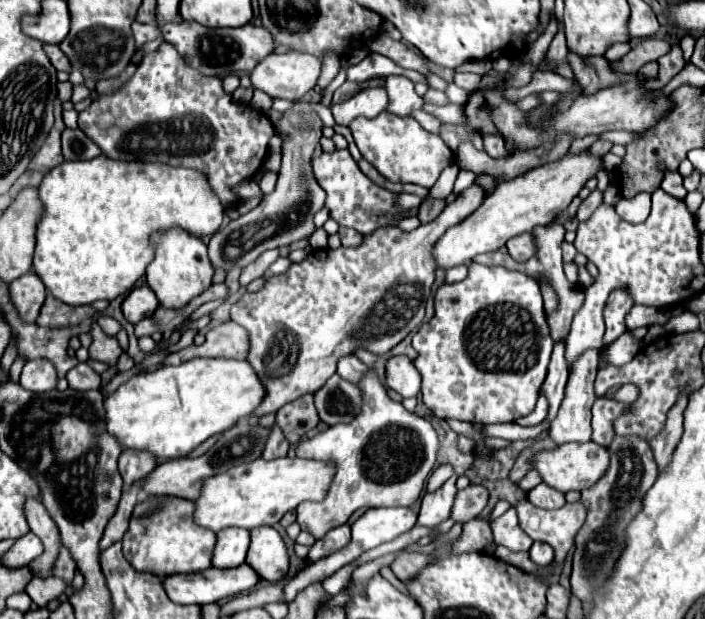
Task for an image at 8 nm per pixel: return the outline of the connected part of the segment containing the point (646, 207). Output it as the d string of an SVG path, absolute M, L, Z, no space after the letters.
M639 193L633 199L621 199L615 205L615 211L621 219L625 219L629 223L643 223L651 211L651 195Z

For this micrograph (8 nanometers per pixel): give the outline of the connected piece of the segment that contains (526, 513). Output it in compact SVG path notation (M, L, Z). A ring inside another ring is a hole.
M529 501L515 505L521 529L533 539L549 543L555 549L555 563L563 565L565 555L575 543L575 535L585 523L587 509L577 503L565 503L563 509L547 511L531 505Z

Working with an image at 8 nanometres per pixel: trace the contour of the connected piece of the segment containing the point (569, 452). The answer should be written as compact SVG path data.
M593 441L565 443L535 455L535 469L541 473L543 483L547 483L553 489L559 489L561 493L589 489L591 485L595 485L595 481L599 481L599 477L603 477L603 473L607 471L607 465L609 465L607 449L601 445L595 445Z

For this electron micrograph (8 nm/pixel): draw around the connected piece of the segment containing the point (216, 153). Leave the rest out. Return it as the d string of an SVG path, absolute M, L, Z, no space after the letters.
M163 43L159 51L145 55L137 73L121 91L101 95L89 109L79 113L79 129L103 149L103 155L111 159L161 161L203 171L223 207L239 203L233 187L243 179L253 177L263 167L267 143L275 135L275 127L263 113L259 115L257 109L235 103L233 97L223 91L219 77L201 77L201 73L195 73L195 69L191 69L169 43Z

